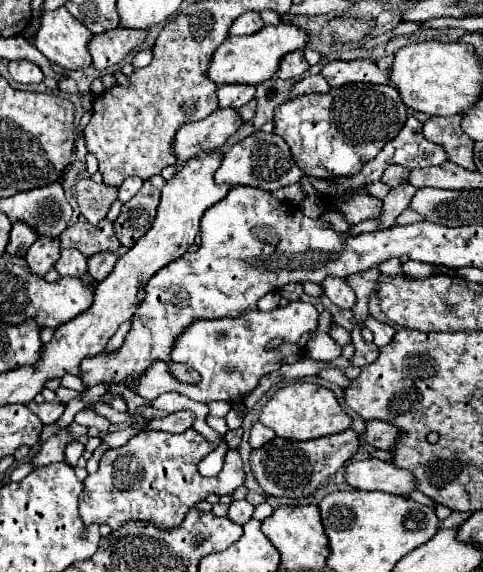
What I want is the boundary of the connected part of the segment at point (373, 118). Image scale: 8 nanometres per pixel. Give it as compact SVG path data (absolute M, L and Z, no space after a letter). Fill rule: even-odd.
M353 83L331 89L325 95L303 95L291 101L285 101L275 111L275 133L285 139L291 147L293 159L301 169L311 177L319 179L335 179L335 177L353 177L361 171L361 167L377 157L383 145L397 137L407 119L407 107L403 105L399 93L391 85L369 85L369 83Z

